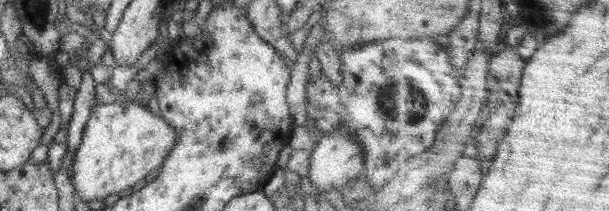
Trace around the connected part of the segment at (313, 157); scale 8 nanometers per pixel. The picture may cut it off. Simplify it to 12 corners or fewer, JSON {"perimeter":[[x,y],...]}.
{"perimeter":[[345,126],[318,138],[307,175],[318,193],[364,174],[363,148]]}

